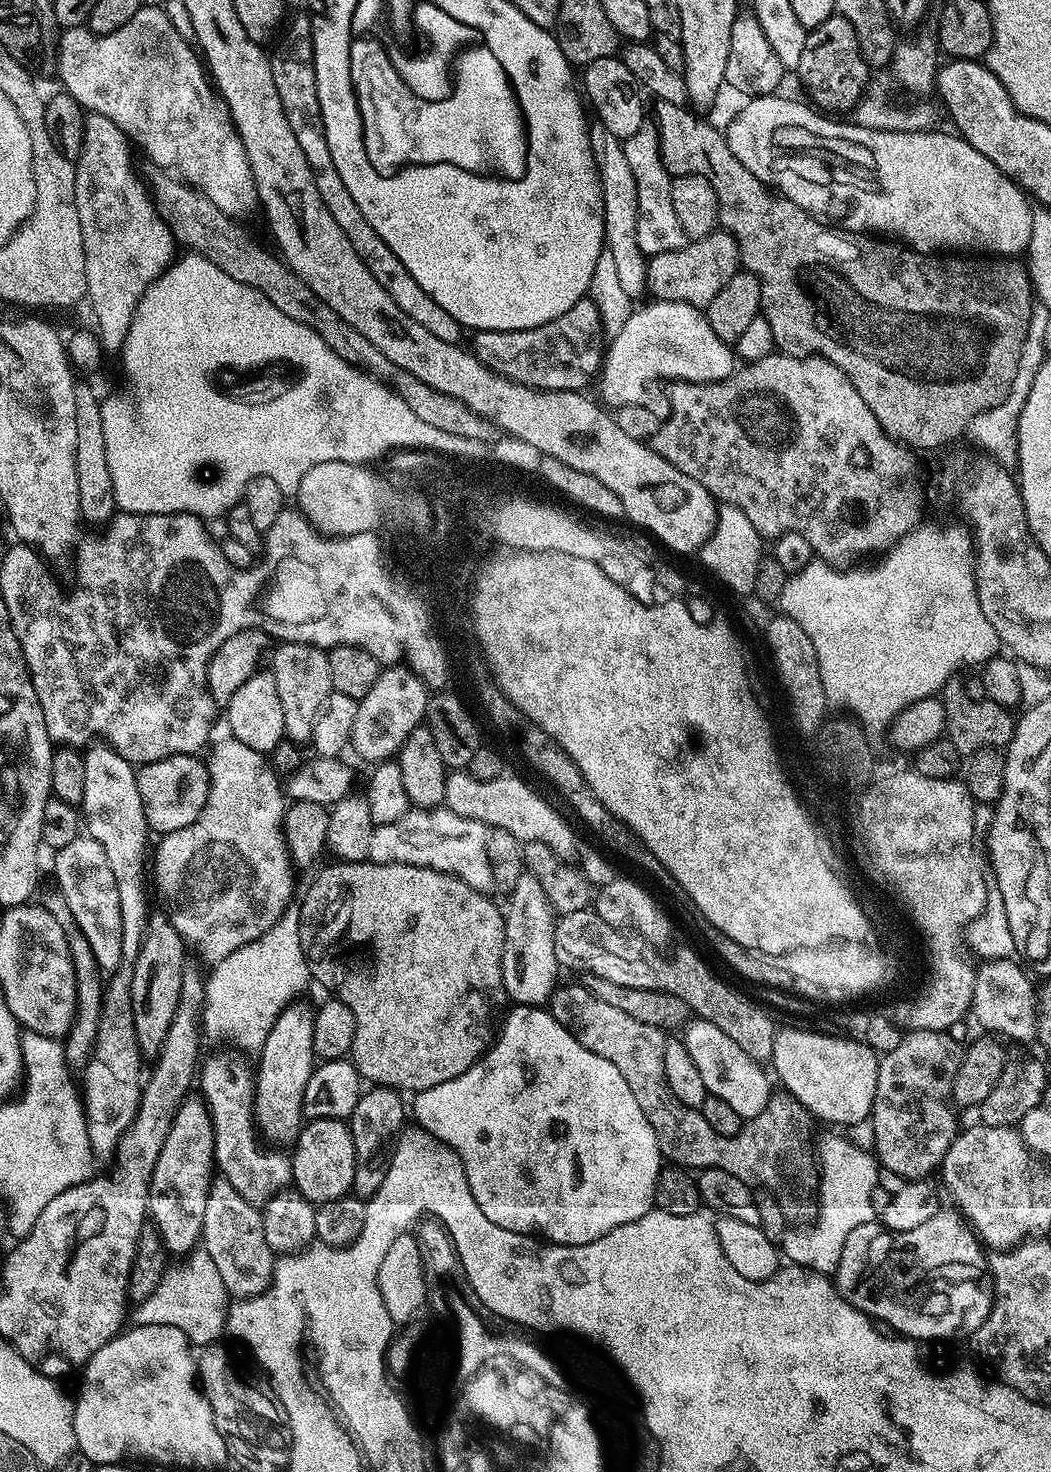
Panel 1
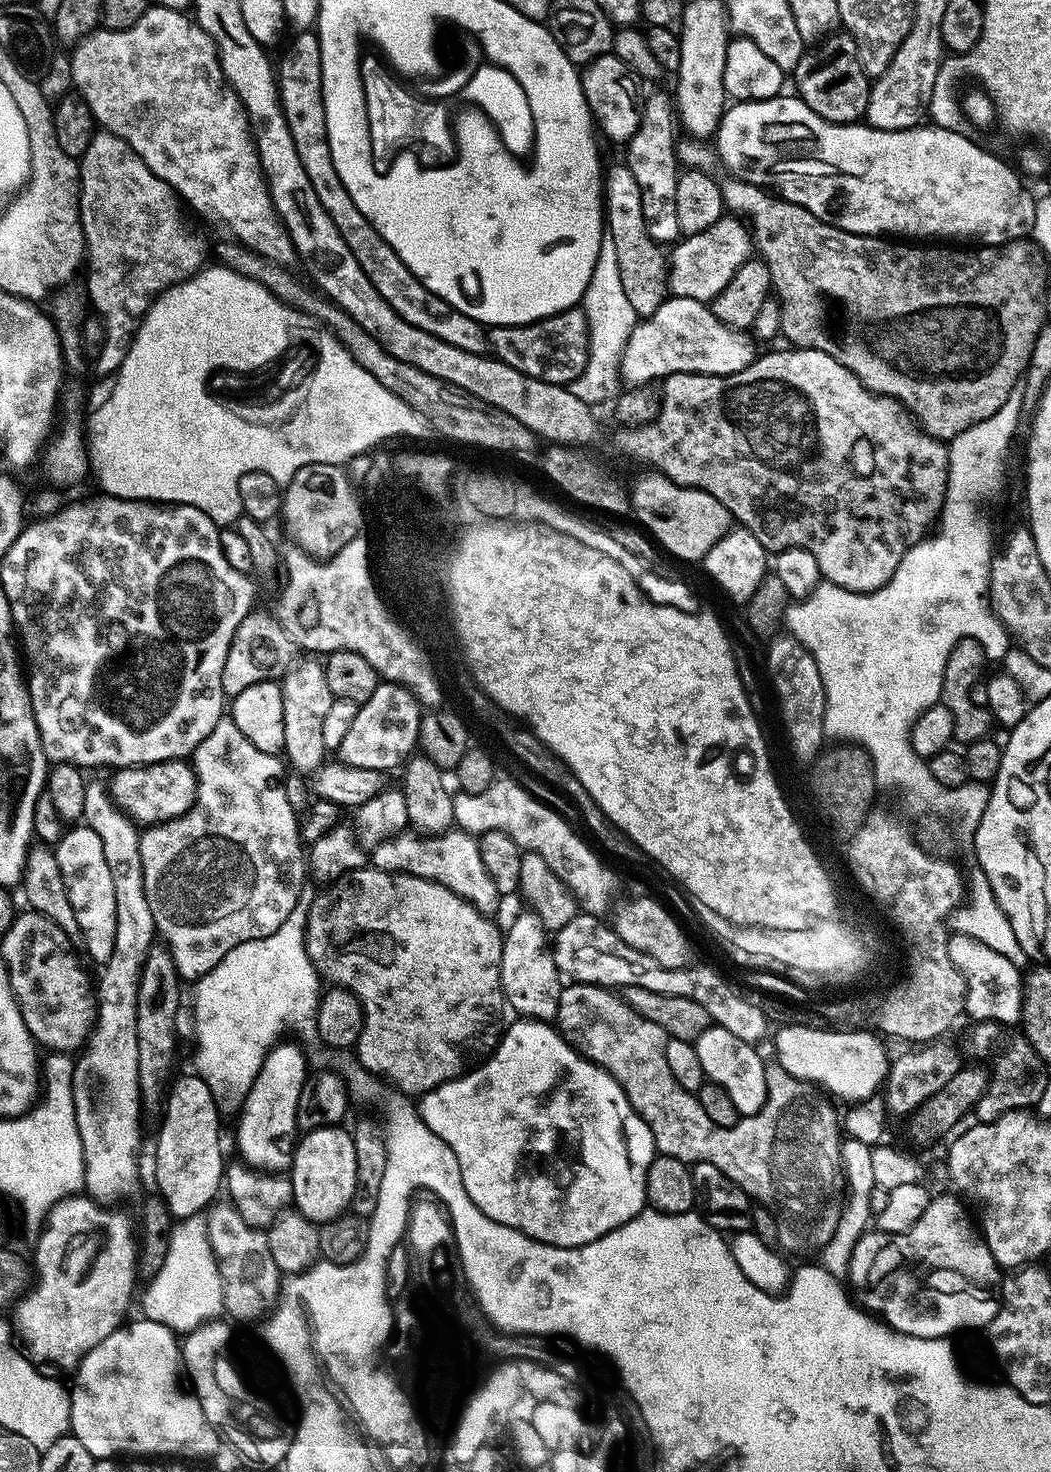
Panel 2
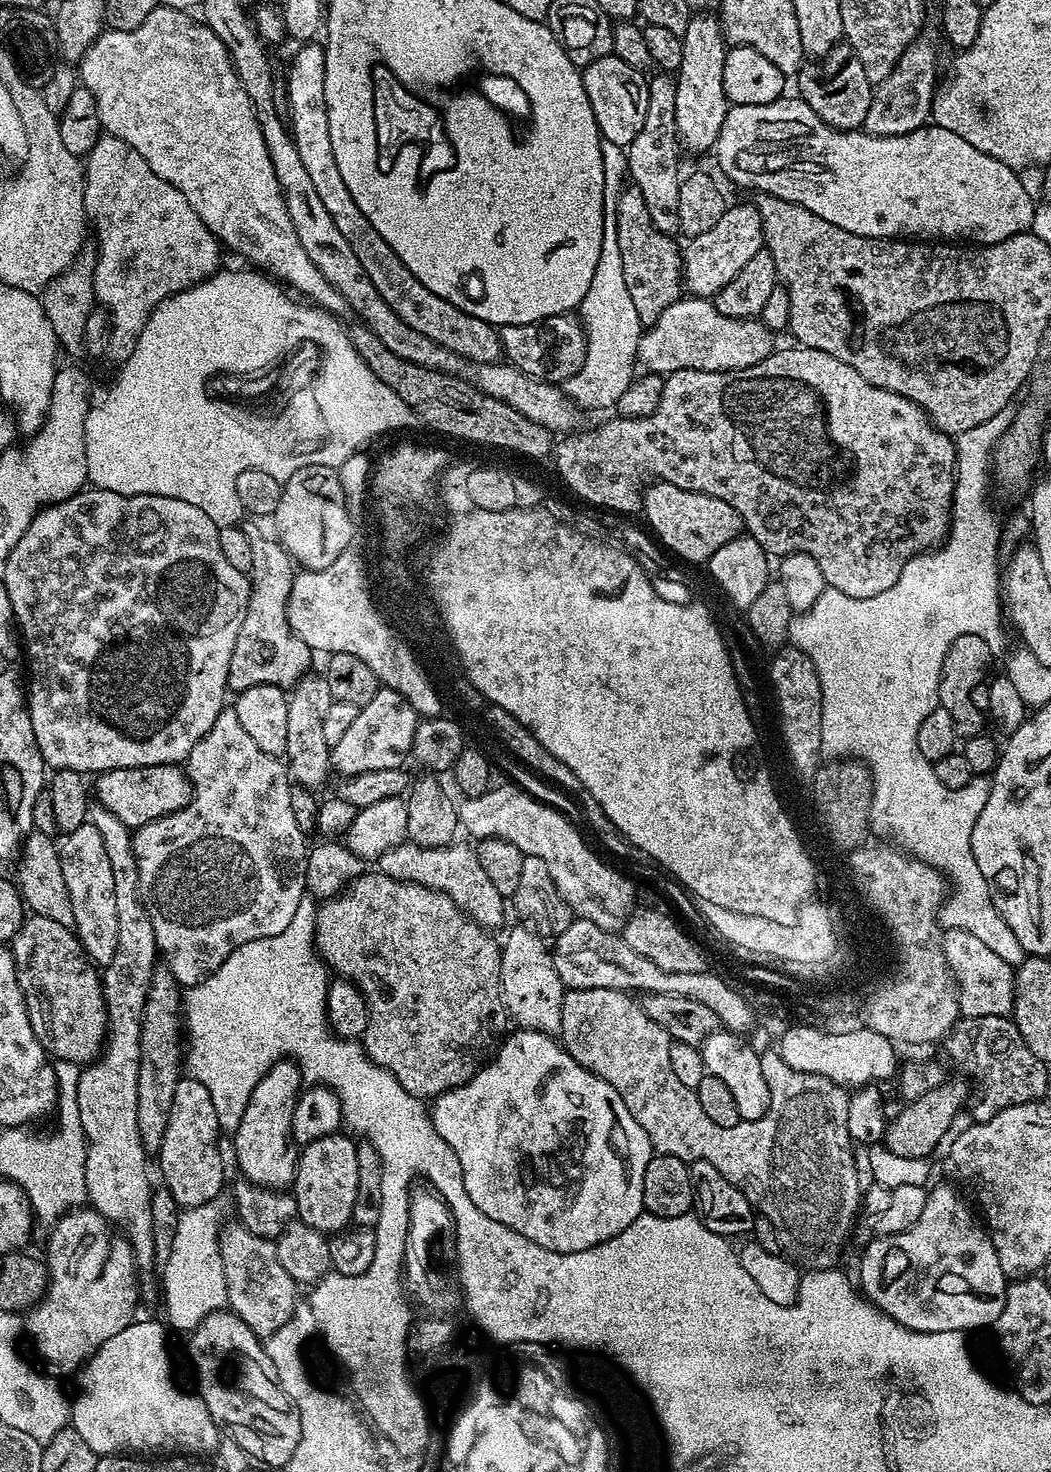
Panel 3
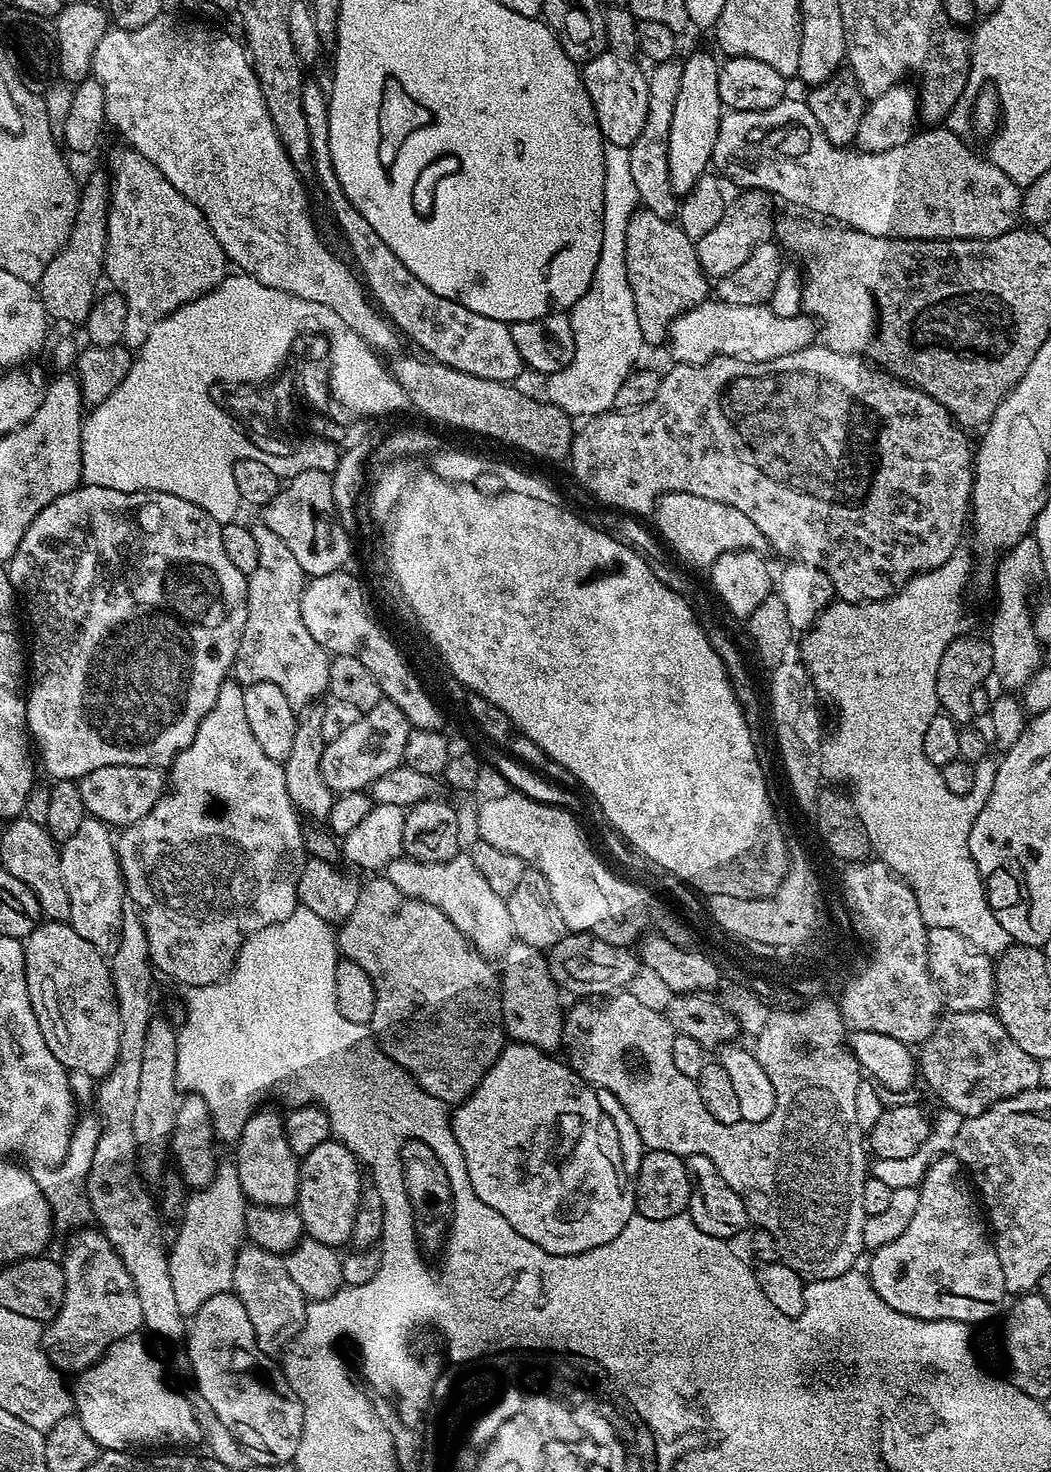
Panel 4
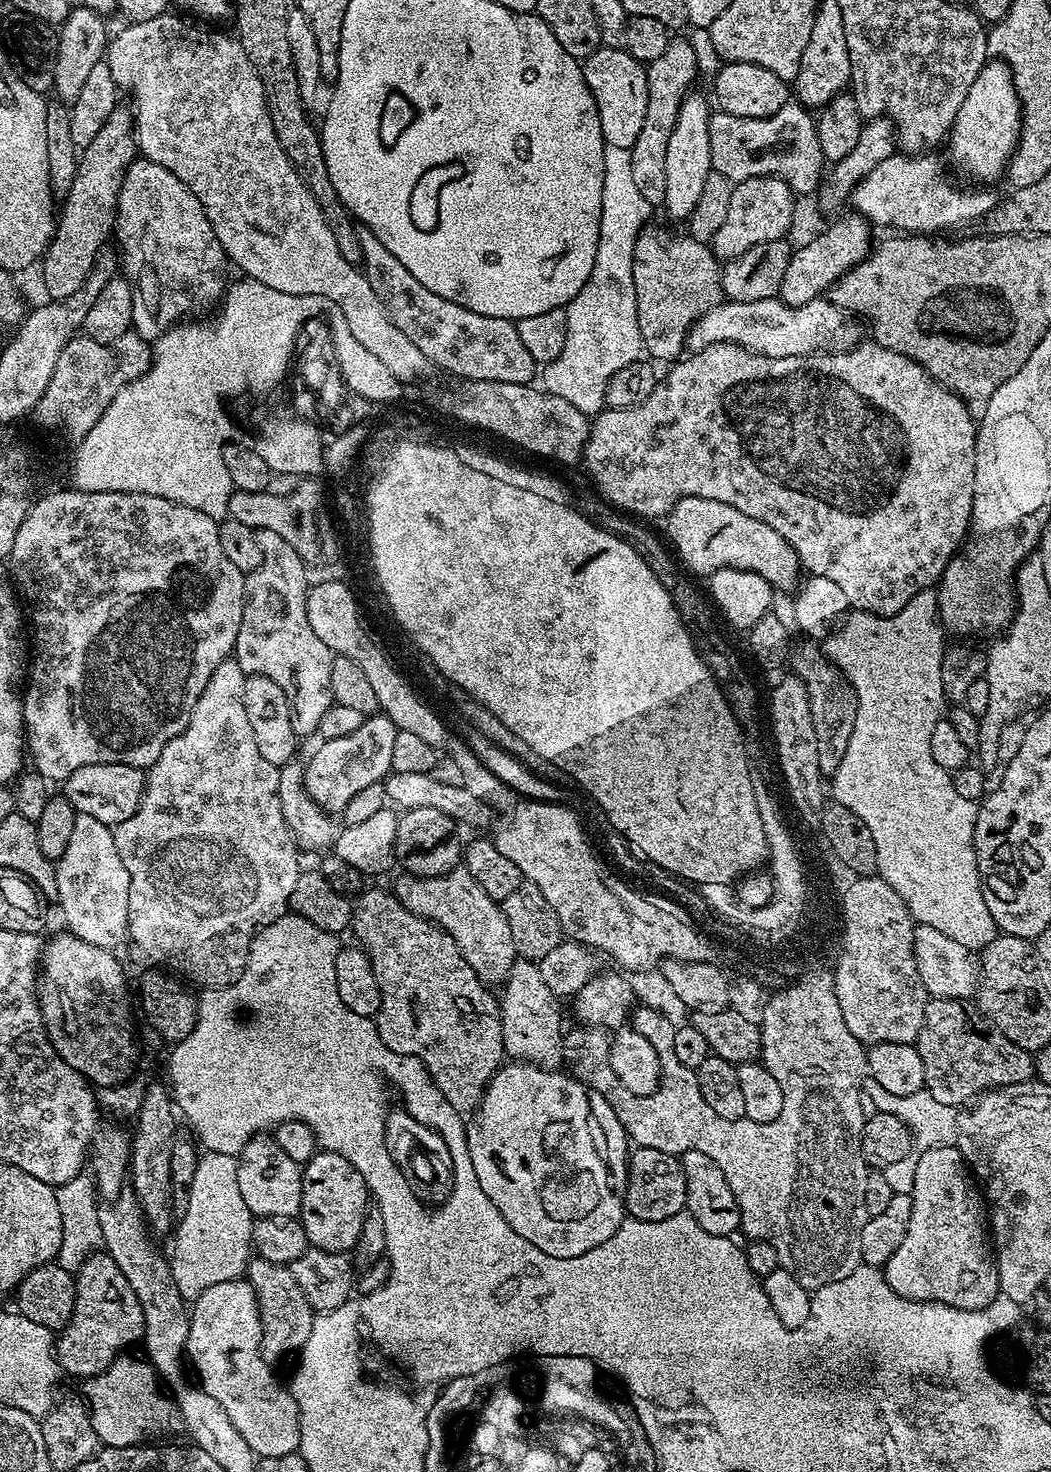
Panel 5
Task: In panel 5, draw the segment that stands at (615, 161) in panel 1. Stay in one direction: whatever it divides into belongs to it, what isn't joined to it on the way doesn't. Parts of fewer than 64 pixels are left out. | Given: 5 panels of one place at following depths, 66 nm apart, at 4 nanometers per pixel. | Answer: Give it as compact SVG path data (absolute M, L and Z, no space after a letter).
M652 227L641 230L634 242L638 330L643 351L647 355L649 352L653 361L672 362L685 351L693 324L725 299L724 287L720 284L722 264L708 244L693 240L687 234L679 240L664 228Z

